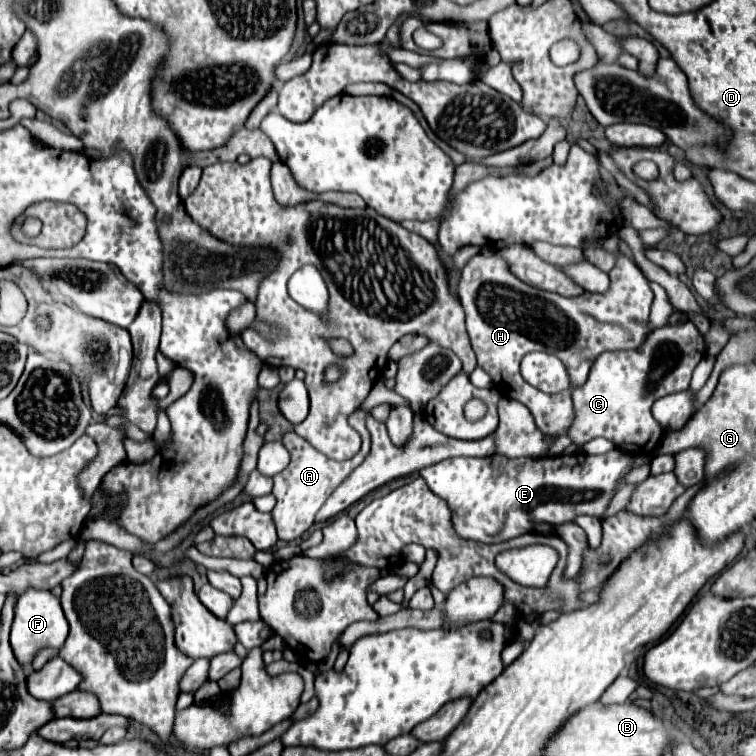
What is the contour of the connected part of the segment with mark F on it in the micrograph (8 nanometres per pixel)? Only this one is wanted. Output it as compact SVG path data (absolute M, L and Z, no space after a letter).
M26 590L18 602L16 602L16 614L12 622L10 632L10 646L14 650L16 660L22 664L26 672L32 670L32 660L42 648L54 648L60 650L68 636L68 622L64 618L64 612L60 608L60 600L46 590Z

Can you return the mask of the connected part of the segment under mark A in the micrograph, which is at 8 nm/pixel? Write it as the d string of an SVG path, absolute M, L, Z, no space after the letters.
M358 410L358 412L350 414L350 418L348 418L348 424L362 436L362 448L354 458L344 460L344 462L336 462L336 460L324 456L310 442L300 438L296 432L286 432L284 434L282 444L290 450L292 460L290 460L286 470L282 470L280 474L274 476L272 494L276 498L276 506L270 512L280 540L300 538L314 524L314 516L316 516L318 508L322 506L322 502L326 502L326 498L330 496L334 486L338 486L338 482L342 482L342 478L346 478L346 474L350 474L350 470L354 470L354 466L362 464L362 460L370 452L370 434L366 430L366 416L368 416L368 412Z

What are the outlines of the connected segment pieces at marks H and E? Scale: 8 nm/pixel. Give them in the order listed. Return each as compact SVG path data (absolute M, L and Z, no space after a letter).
M482 254L472 256L466 262L466 266L462 268L462 276L460 276L460 302L466 312L466 330L468 330L472 350L476 352L478 366L486 374L490 374L490 378L500 378L498 380L500 392L522 402L532 412L538 430L542 430L544 434L550 434L550 436L566 434L566 430L574 418L570 392L546 394L546 392L540 392L538 388L530 386L528 382L524 382L520 376L520 370L518 370L522 356L528 354L530 350L548 350L550 354L560 358L562 364L566 366L566 372L570 376L570 386L578 388L586 382L592 362L602 352L630 350L630 348L638 348L644 342L644 338L650 332L648 314L650 314L652 300L654 300L654 292L650 290L646 276L628 256L622 256L616 262L616 266L610 270L610 288L604 294L584 292L582 296L576 296L576 298L564 298L564 296L558 296L552 292L542 292L538 288L532 288L532 286L520 282L518 278L514 278L514 274L508 274L508 266L506 266L506 262L502 262L502 258L498 258L498 254L488 256L488 258Z
M618 448L600 456L578 452L550 458L502 458L502 454L492 454L488 458L442 460L424 468L420 476L448 504L458 538L498 544L534 532L538 522L558 526L572 522L580 514L600 518L630 462L632 456Z

